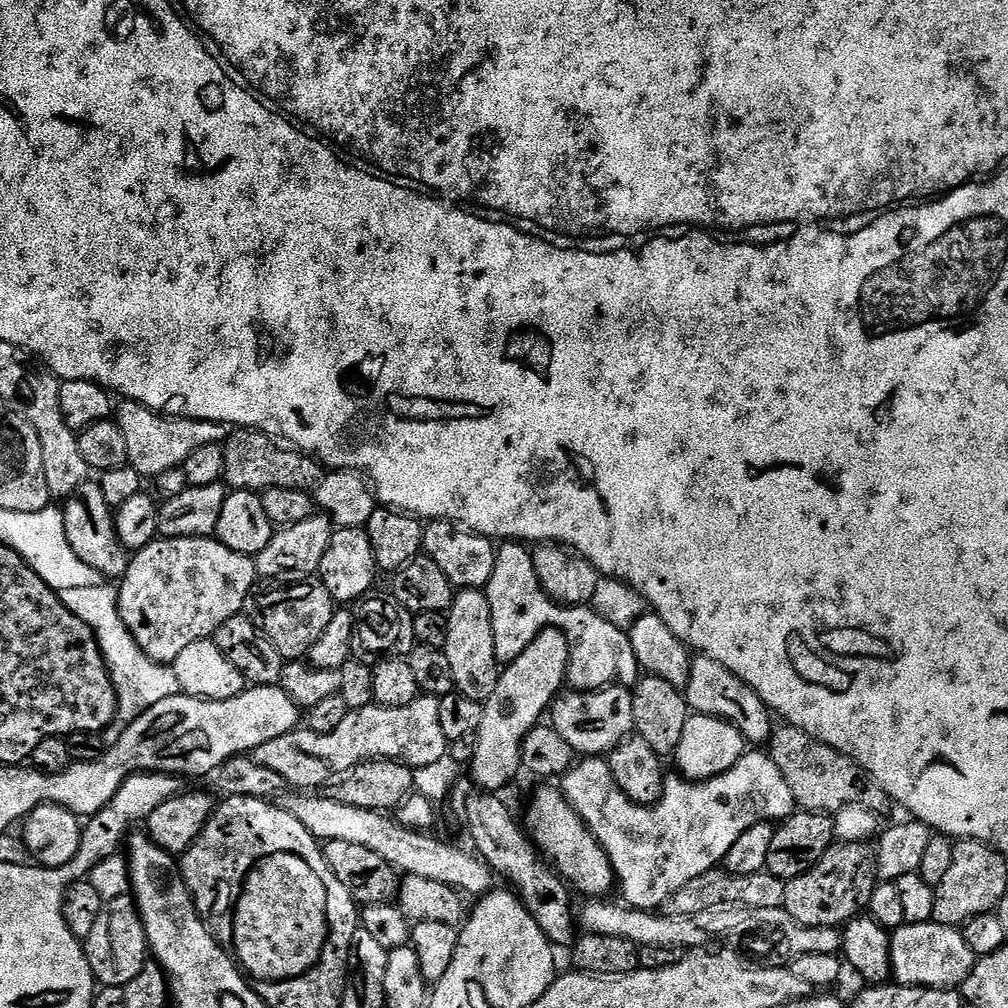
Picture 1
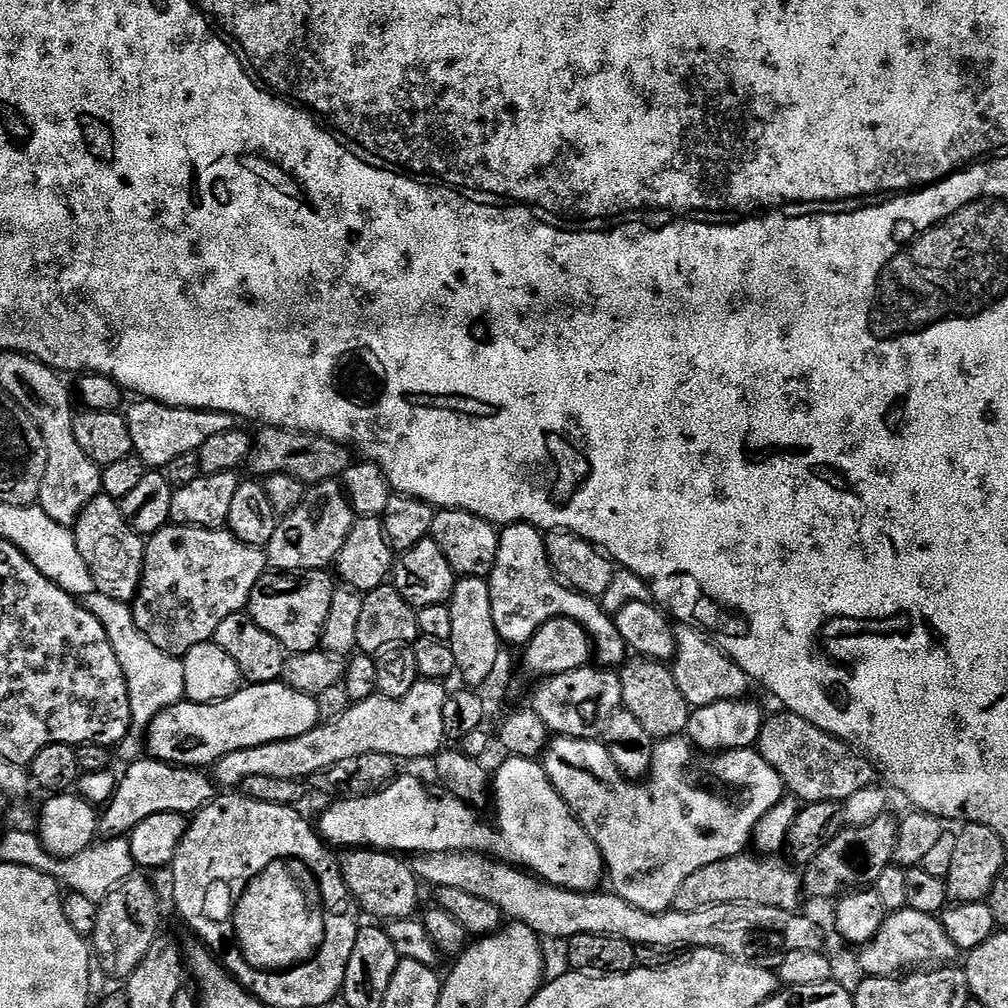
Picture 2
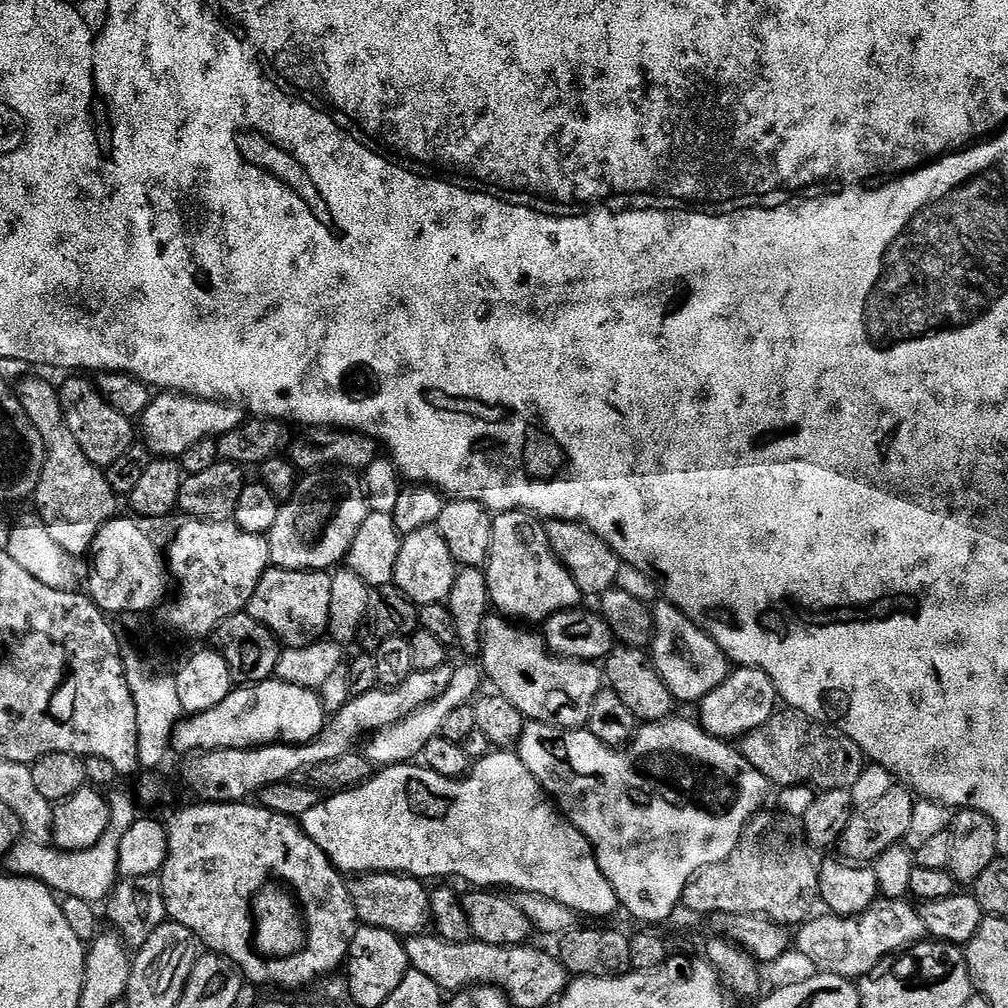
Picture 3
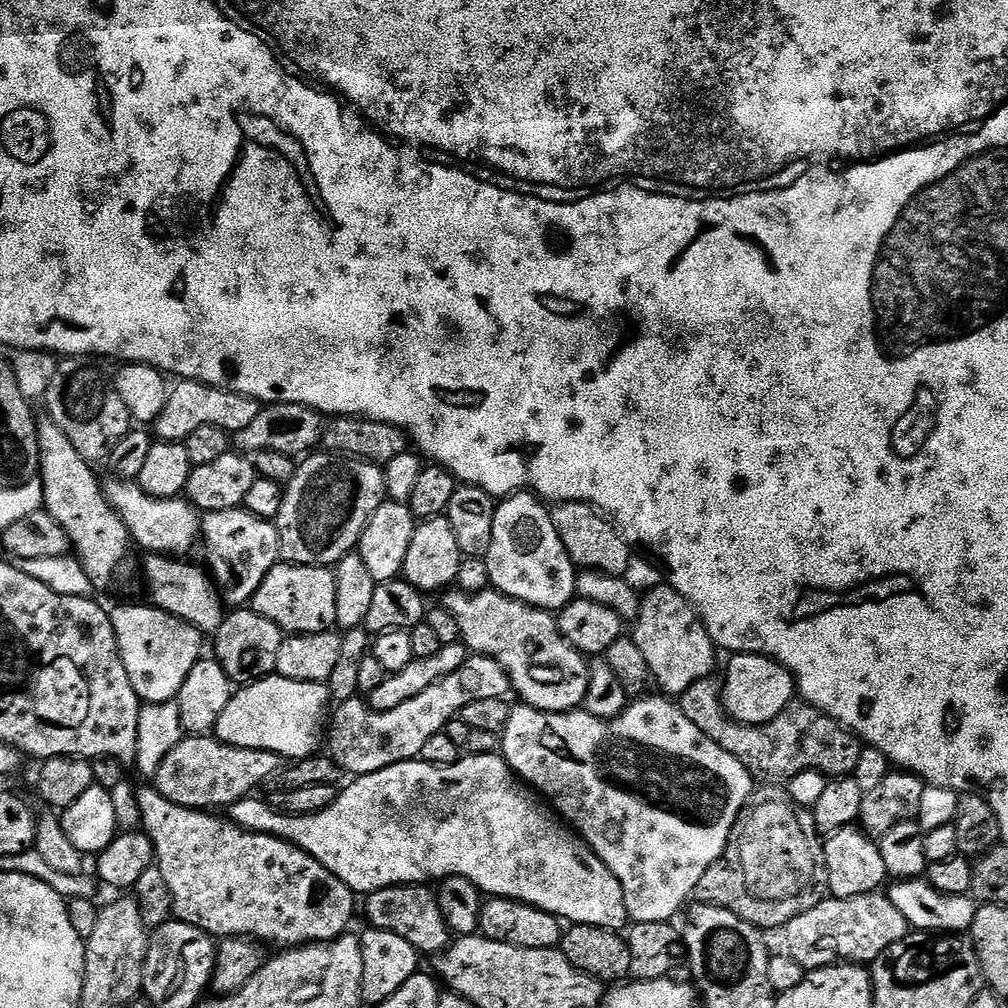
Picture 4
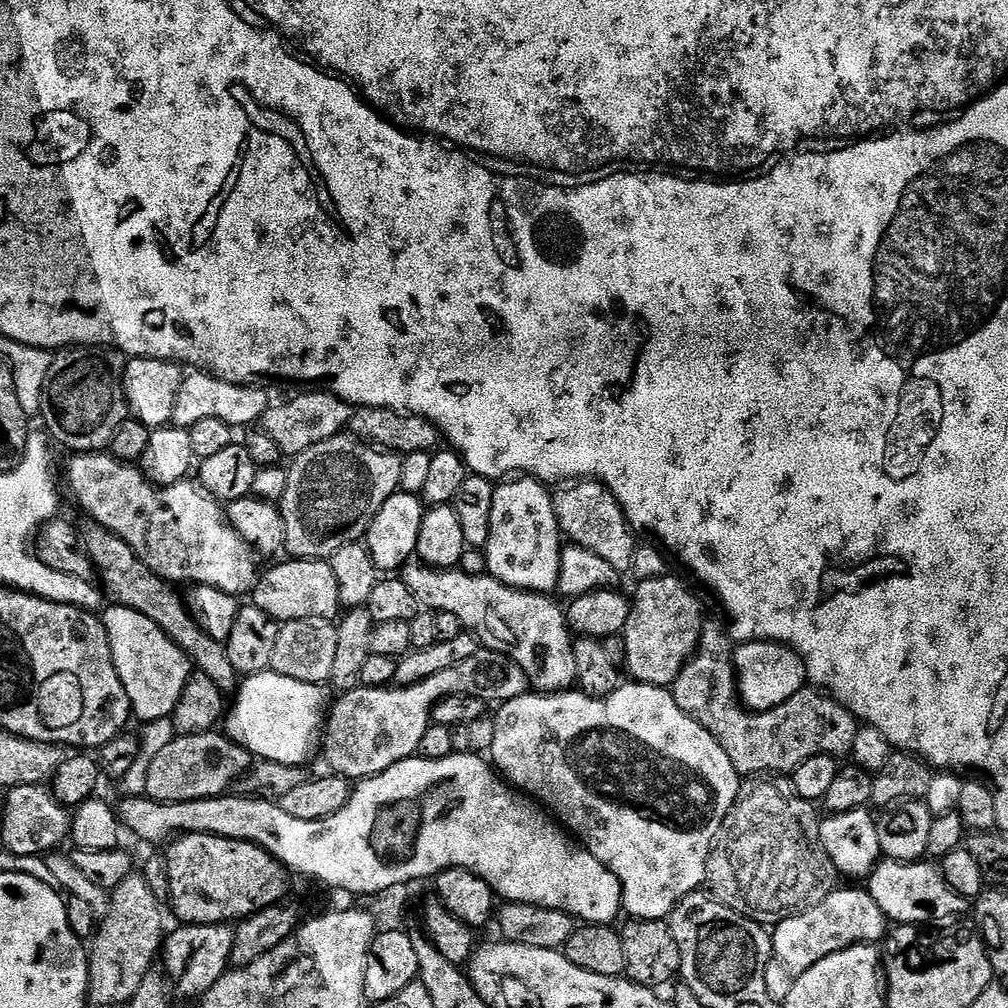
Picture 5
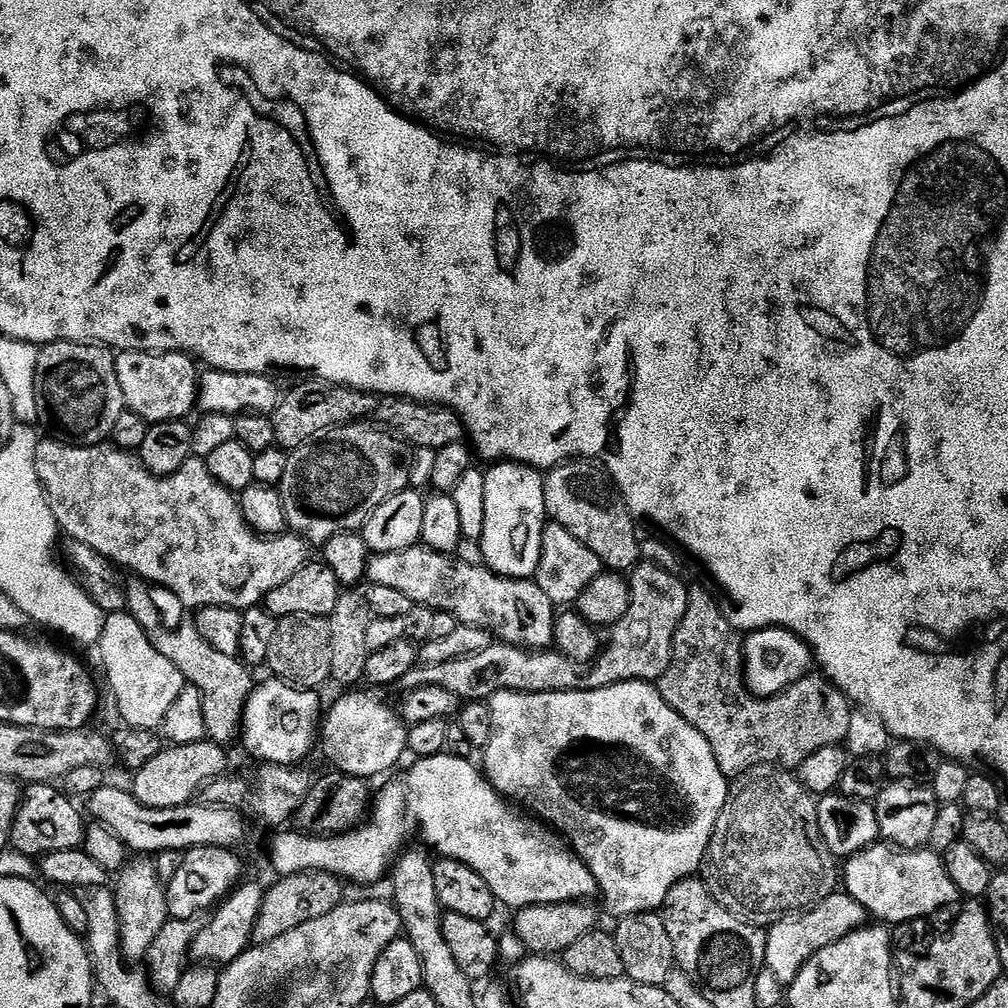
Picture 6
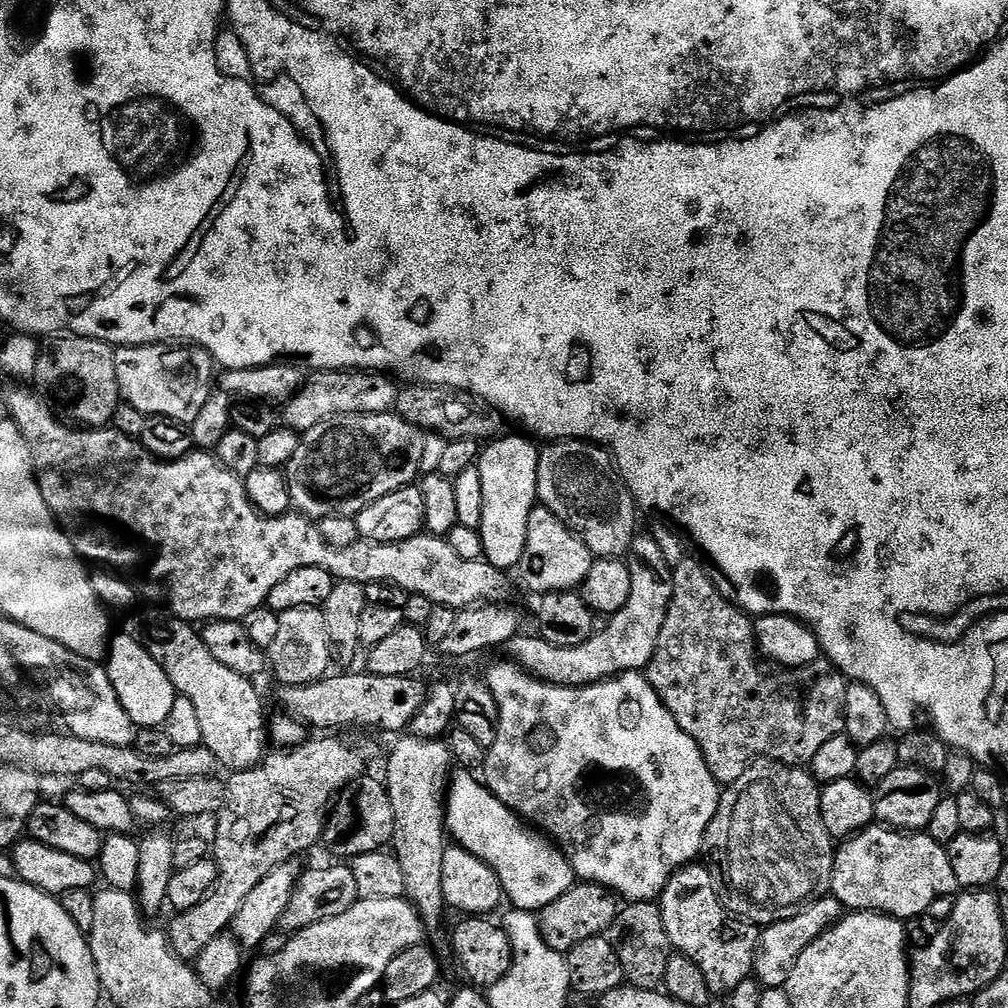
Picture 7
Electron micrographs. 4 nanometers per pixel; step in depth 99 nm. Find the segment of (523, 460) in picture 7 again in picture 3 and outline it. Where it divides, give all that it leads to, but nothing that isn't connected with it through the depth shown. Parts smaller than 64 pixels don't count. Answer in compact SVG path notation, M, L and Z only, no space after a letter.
M523 510L501 512L492 522L492 545L486 565L491 607L499 615L528 626L543 625L556 612L575 608L582 600L574 578L552 553L544 525L541 517Z

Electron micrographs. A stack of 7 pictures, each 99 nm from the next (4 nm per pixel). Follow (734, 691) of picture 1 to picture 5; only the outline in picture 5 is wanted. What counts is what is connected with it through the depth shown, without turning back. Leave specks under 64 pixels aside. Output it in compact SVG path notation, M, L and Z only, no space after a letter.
M673 574L651 577L636 584L636 597L631 597L630 618L622 633L624 640L624 660L628 663L628 672L637 684L653 684L659 688L668 688L678 678L688 659L700 645L700 629L704 627L705 617L700 617L700 604L696 596Z

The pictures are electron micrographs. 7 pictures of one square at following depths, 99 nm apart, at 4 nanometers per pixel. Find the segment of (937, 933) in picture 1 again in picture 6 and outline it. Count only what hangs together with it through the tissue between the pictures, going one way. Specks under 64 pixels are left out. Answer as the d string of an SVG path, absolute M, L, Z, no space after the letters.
M837 890L818 906L789 916L786 920L780 920L767 929L765 965L772 971L774 978L778 978L780 984L791 986L802 966L807 960L814 958L818 950L846 938L852 932L857 932L858 929L865 927L869 920L868 912L863 906L854 902L854 898L850 898L847 892Z

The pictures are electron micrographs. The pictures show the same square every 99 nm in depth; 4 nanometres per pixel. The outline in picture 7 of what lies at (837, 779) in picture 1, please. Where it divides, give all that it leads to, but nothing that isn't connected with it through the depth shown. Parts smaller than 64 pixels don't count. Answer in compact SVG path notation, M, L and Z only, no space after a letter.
M685 558L684 561L674 568L672 574L672 601L666 614L666 622L662 626L662 634L658 634L658 646L654 650L654 658L650 661L646 669L648 681L652 683L652 689L660 695L660 701L674 714L678 726L698 742L698 746L704 755L706 766L710 774L716 779L717 784L727 786L742 778L742 774L748 765L759 761L761 758L777 760L780 764L790 764L793 766L811 765L814 754L818 754L818 749L824 743L830 742L830 738L841 735L844 732L844 711L846 710L846 694L848 693L849 681L843 672L839 672L827 658L815 660L813 664L807 664L801 668L786 668L783 670L773 670L762 663L762 657L756 646L756 626L753 617L736 607L731 599L728 600L716 589L714 581L708 577L708 572L692 558Z

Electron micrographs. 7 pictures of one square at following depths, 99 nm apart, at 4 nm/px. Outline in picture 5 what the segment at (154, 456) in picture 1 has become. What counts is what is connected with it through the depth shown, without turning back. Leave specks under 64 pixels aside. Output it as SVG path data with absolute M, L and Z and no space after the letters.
M192 370L185 375L182 386L178 390L178 402L174 402L172 424L177 428L189 429L194 422L202 422L202 418L222 418L234 430L240 430L247 424L259 425L263 421L270 399L256 384L235 384L219 380L209 372Z

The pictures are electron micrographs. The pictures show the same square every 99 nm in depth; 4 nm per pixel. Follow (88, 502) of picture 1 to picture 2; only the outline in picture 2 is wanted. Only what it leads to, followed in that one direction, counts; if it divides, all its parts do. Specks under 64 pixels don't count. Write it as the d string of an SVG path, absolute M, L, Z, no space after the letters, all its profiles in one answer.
M103 494L95 496L76 517L74 535L78 554L82 554L94 578L96 591L118 600L135 600L144 569L145 541L133 532L120 512L119 503Z

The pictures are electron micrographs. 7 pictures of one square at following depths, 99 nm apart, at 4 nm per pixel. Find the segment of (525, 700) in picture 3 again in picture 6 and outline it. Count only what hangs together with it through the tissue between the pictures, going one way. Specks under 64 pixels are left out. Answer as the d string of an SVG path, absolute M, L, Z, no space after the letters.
M423 546L376 554L368 561L369 585L391 586L402 590L413 605L437 612L449 612L461 625L484 628L499 643L513 644L529 650L548 650L556 639L557 609L542 594L535 579L512 580L497 576L487 566L475 568L447 552L435 552Z

